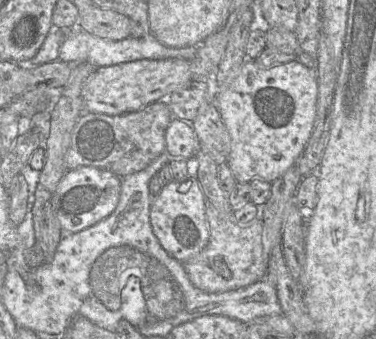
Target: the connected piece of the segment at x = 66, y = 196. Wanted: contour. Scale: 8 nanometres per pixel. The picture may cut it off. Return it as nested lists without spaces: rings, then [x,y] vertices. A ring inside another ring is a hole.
[[[82,166],[67,171],[53,196],[53,206],[65,233],[76,233],[107,218],[116,209],[121,191],[121,177],[97,167]]]

